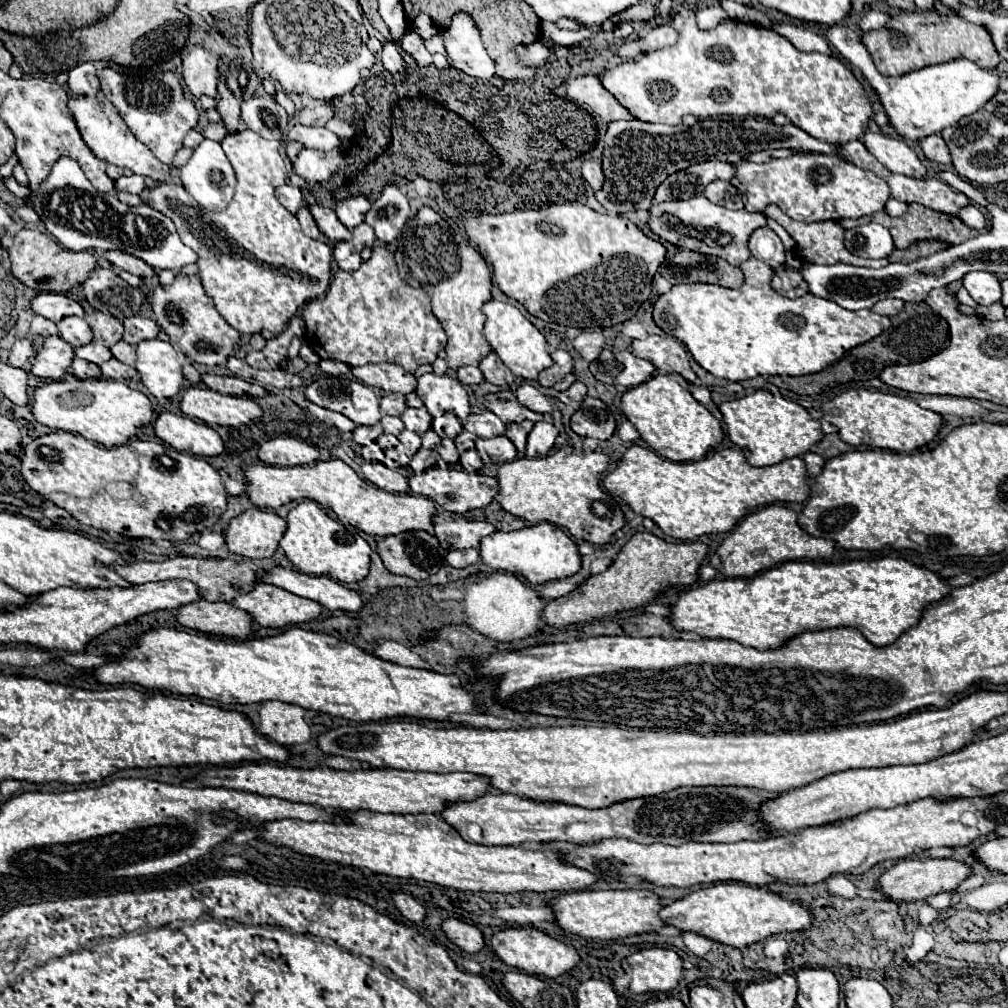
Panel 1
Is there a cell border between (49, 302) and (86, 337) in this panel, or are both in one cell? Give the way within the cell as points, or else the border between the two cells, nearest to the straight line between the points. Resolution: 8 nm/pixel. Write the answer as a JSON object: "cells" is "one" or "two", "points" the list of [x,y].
{"cells":"two","points":[[56,324],[58,323],[58,321],[61,321],[64,317],[78,316],[86,318]]}

